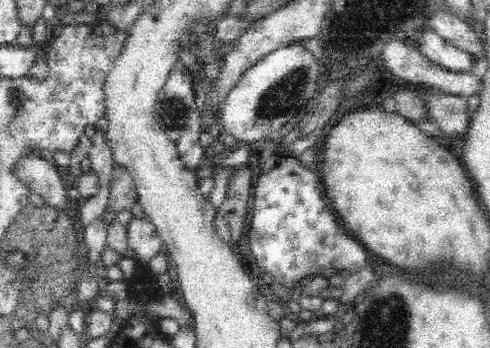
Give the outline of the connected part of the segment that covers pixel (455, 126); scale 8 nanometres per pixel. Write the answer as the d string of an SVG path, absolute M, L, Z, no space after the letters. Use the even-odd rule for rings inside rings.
M433 89L421 93L427 103L427 121L419 125L419 129L431 139L445 139L453 135L461 135L469 129L473 115L467 111L467 99L459 95L441 95Z

